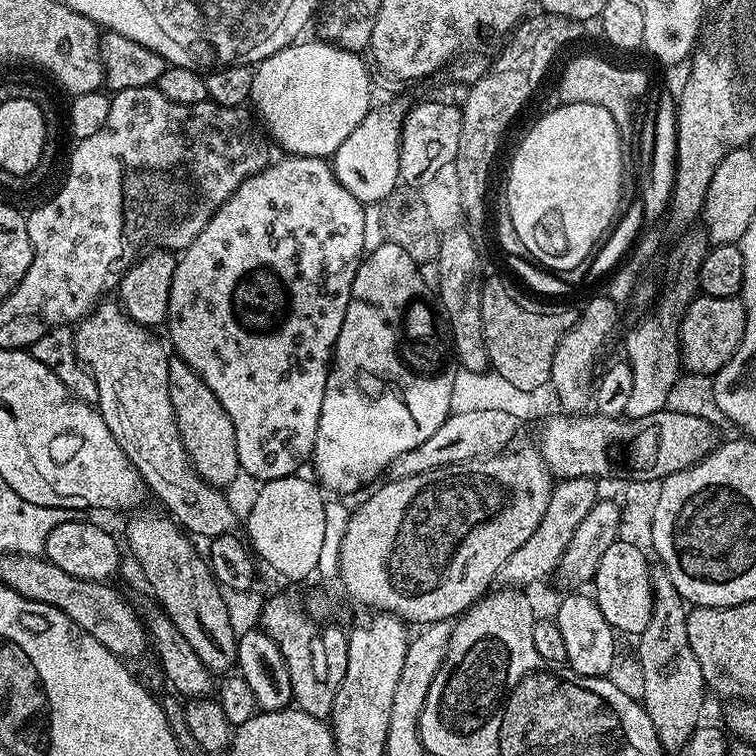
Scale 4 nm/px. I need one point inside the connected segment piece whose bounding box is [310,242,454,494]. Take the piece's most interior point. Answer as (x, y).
(372, 412)

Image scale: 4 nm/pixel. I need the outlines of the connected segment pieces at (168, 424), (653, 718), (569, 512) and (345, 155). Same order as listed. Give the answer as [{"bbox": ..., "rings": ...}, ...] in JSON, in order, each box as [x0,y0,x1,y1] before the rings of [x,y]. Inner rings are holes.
[{"bbox":[74,298,236,537],"rings":[[[112,298],[97,304],[74,331],[78,358],[98,382],[99,414],[148,485],[149,493],[160,499],[159,507],[193,537],[229,535],[235,529],[236,516],[225,493],[196,473],[184,448],[170,402],[170,352],[160,345],[157,333],[133,320]]]},{"bbox":[636,562,706,753],"rings":[[[659,562],[653,563],[650,567],[650,586],[652,587],[652,613],[650,614],[650,622],[646,626],[646,630],[639,633],[638,640],[640,640],[640,645],[636,648],[637,654],[640,655],[640,676],[644,679],[642,703],[644,709],[650,714],[650,722],[654,722],[654,730],[658,734],[660,745],[665,748],[667,753],[679,753],[694,734],[694,730],[701,727],[702,720],[700,720],[700,715],[704,712],[704,692],[706,693],[706,685],[702,678],[702,666],[698,666],[698,658],[694,658],[694,650],[690,650],[690,638],[686,638],[686,622],[688,621],[689,609],[686,607],[685,600],[678,594],[678,589],[674,586],[674,582],[670,582],[670,574],[664,569],[664,565]]]},{"bbox":[499,477,598,586],"rings":[[[593,477],[570,478],[559,481],[553,487],[550,506],[546,506],[546,514],[542,514],[542,522],[538,522],[538,530],[510,554],[506,566],[499,575],[501,581],[508,586],[529,586],[537,581],[547,581],[560,567],[560,559],[570,544],[570,538],[574,538],[574,530],[578,530],[578,522],[590,514],[590,510],[596,504],[598,493],[596,493],[597,481]]]},{"bbox":[330,104,405,206],"rings":[[[396,104],[389,108],[373,107],[366,118],[354,126],[354,134],[350,134],[350,138],[338,146],[336,155],[331,157],[330,163],[338,182],[342,182],[342,186],[346,186],[346,190],[365,206],[380,204],[401,183],[400,132],[404,129],[405,115],[405,109]]]}]

